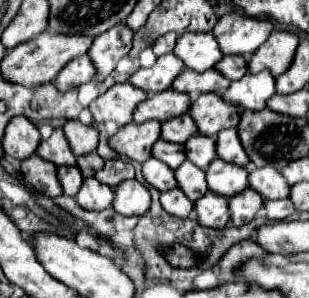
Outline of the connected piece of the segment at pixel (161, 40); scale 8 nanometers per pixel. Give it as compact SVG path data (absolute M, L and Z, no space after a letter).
M167 32L167 34L159 36L159 38L153 42L153 46L151 46L153 54L155 54L155 56L163 56L163 54L173 52L175 40L177 40L177 34L175 34L175 32Z

